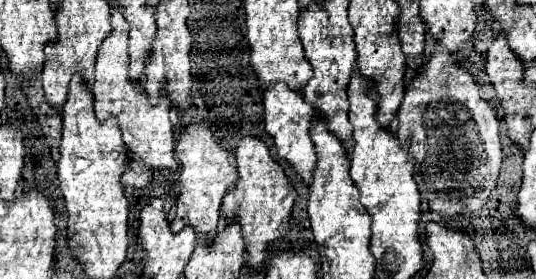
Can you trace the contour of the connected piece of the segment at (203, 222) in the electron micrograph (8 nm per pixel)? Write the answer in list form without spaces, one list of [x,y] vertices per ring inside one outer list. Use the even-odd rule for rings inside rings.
[[[201,122],[193,124],[183,130],[175,154],[179,158],[179,196],[177,196],[177,218],[171,224],[175,232],[179,232],[183,226],[191,226],[197,234],[207,236],[207,244],[211,244],[217,224],[219,224],[219,208],[223,202],[223,196],[235,188],[237,182],[237,170],[229,158],[229,152],[219,146],[219,142],[213,136],[213,130]]]

